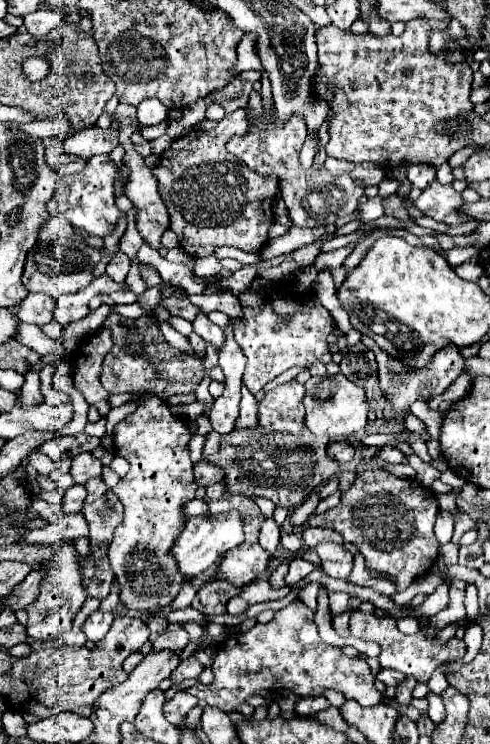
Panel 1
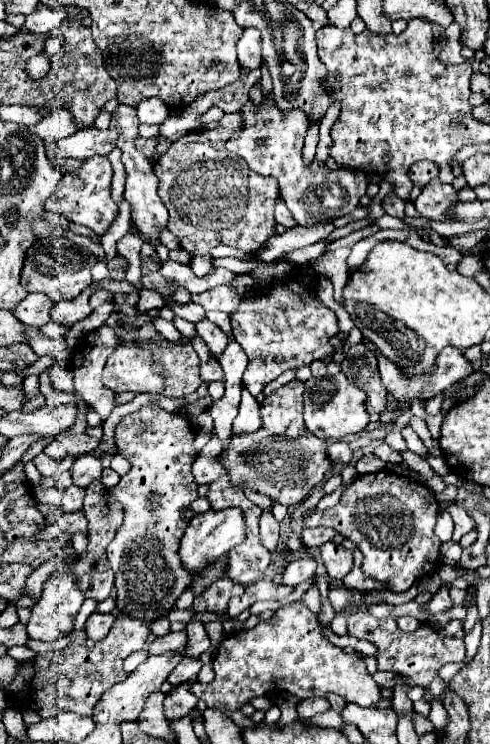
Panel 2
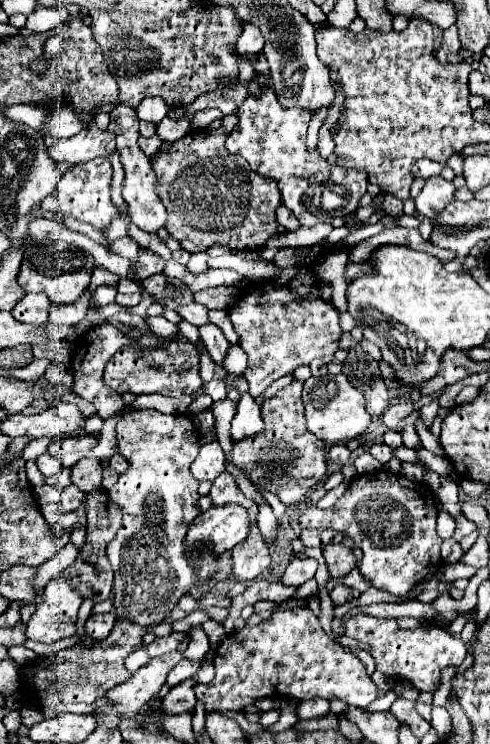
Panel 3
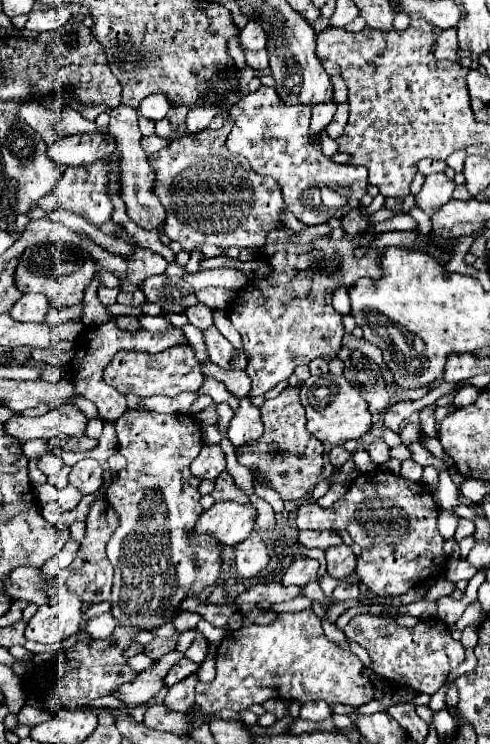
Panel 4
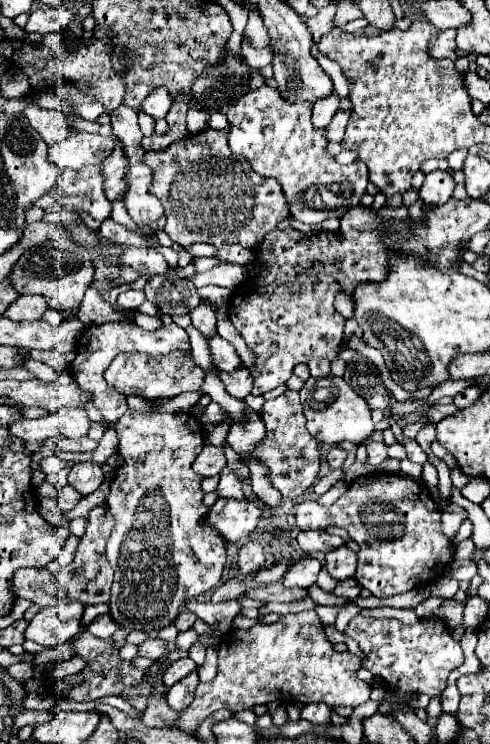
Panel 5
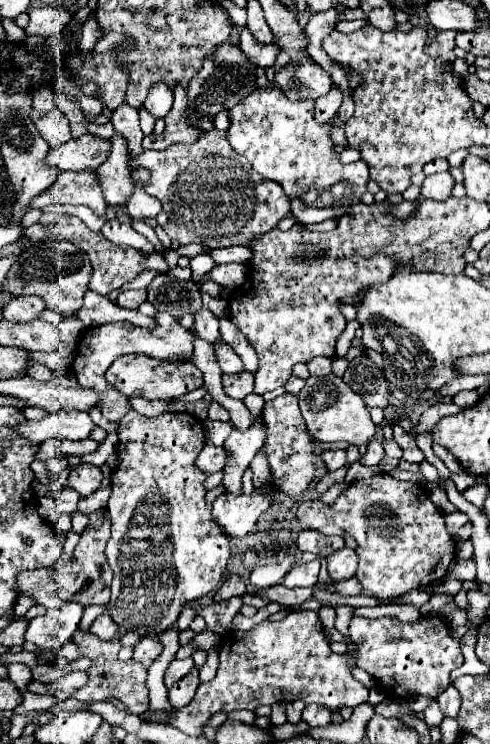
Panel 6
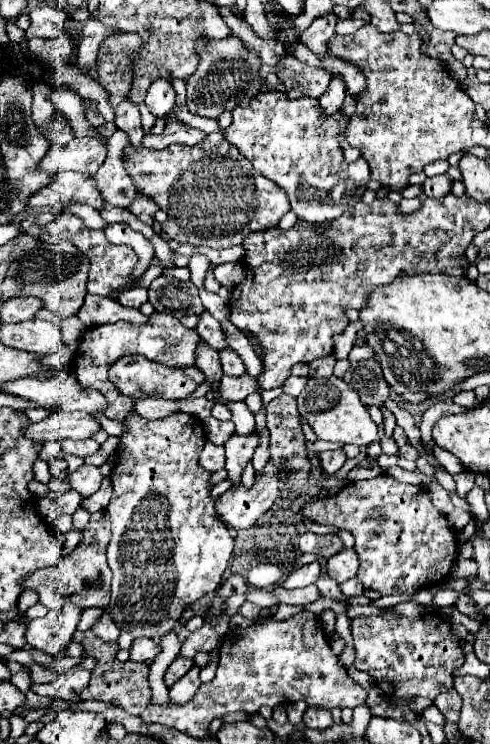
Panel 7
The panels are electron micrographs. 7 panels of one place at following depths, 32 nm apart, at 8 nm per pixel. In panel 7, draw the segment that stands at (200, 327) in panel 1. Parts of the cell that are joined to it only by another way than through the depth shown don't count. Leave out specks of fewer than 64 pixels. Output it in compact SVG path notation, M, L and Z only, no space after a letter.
M222 348L222 350L218 350L218 354L220 354L220 364L222 364L224 374L240 376L240 374L246 372L244 362L240 360L240 356L232 348Z

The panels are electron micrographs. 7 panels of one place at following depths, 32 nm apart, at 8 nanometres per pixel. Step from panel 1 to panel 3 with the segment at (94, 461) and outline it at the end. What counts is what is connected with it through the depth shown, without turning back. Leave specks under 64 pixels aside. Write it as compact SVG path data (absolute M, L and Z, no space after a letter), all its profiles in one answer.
M82 458L72 466L72 484L82 492L90 492L102 484L102 462L98 458Z

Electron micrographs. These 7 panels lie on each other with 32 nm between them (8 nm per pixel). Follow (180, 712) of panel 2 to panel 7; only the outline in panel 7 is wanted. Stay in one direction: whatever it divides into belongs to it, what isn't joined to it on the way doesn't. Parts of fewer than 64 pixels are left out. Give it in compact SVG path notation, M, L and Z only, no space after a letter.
M194 666L188 676L182 676L172 688L170 688L170 702L172 704L186 704L188 700L192 700L192 696L196 694L198 686L202 684L200 682L200 668Z

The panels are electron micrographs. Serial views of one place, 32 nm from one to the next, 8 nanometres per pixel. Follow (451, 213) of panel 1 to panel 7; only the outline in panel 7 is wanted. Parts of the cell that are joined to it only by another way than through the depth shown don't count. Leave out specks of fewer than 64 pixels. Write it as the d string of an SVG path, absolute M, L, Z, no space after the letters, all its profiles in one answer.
M446 172L438 174L438 176L432 176L432 178L426 178L426 182L422 184L422 192L428 198L436 198L436 200L448 196L450 188L452 188L452 178Z

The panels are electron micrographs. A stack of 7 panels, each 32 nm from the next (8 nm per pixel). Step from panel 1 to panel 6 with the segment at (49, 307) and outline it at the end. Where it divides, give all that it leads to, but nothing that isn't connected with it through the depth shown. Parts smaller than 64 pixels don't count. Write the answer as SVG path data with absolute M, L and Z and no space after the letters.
M18 296L4 308L4 318L12 322L30 322L36 320L44 308L46 304L40 296Z

